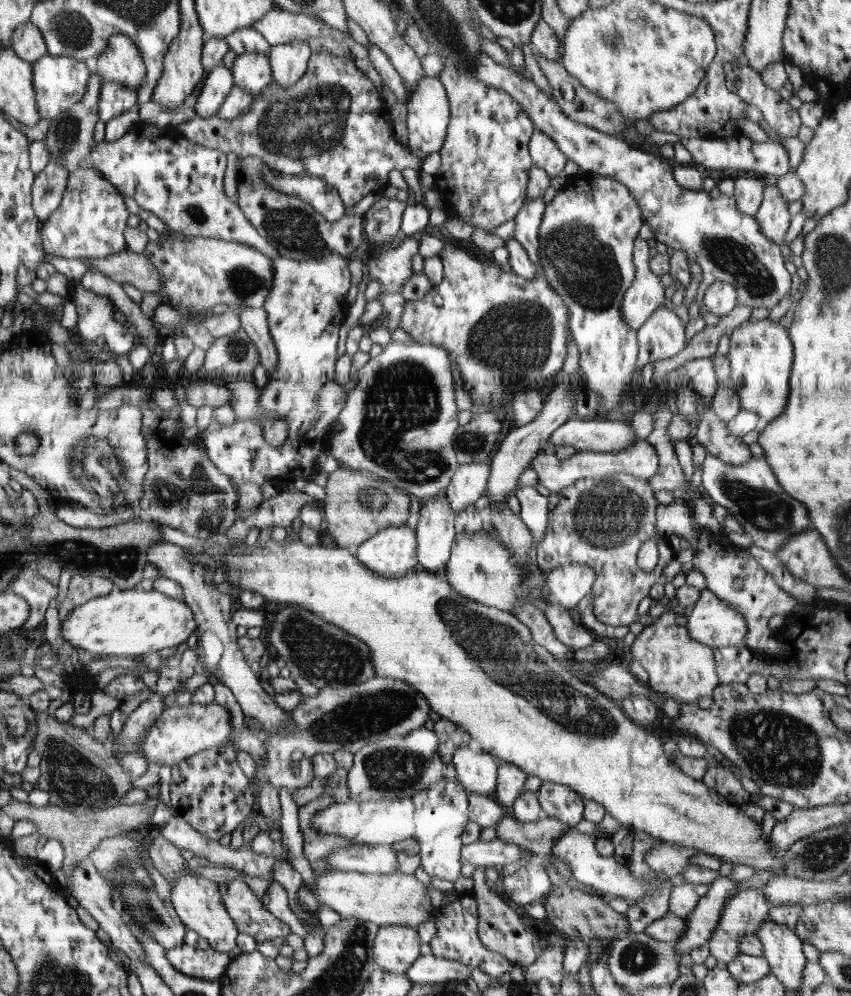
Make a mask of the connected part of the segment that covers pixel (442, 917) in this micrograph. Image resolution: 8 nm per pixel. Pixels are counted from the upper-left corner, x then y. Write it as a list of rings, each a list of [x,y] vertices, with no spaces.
[[[464,893],[459,899],[446,904],[436,913],[437,932],[429,942],[432,955],[451,961],[460,962],[470,968],[478,968],[492,978],[504,978],[510,974],[513,964],[499,952],[485,947],[478,934],[479,912],[477,902],[472,893]]]

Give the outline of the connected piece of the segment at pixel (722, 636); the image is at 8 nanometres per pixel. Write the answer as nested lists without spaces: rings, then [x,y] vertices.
[[[710,591],[701,592],[694,610],[687,616],[689,636],[713,649],[746,646],[746,619]]]

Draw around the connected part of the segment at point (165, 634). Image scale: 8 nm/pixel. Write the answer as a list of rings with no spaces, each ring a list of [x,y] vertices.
[[[113,584],[110,594],[75,606],[72,614],[61,623],[62,638],[74,648],[92,654],[92,660],[104,656],[140,656],[182,644],[197,630],[198,622],[190,606],[179,596],[168,597],[155,589],[122,590]]]

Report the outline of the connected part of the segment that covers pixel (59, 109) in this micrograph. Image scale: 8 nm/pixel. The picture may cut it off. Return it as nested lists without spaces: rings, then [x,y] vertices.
[[[45,55],[33,66],[33,84],[36,92],[36,106],[40,118],[51,121],[63,112],[80,103],[86,96],[86,87],[90,82],[91,62],[76,60],[74,57]]]

